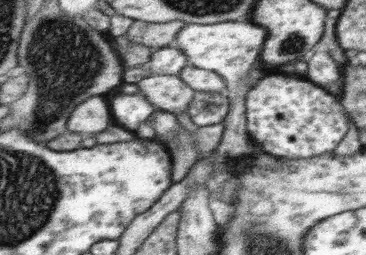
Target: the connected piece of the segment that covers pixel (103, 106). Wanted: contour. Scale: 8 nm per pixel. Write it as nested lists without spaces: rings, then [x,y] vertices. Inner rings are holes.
[[[103,95],[92,96],[87,102],[82,102],[69,117],[68,130],[87,132],[93,137],[100,132],[108,130],[113,125],[113,112],[110,102]]]

